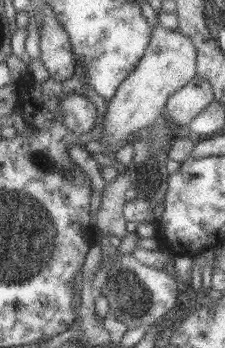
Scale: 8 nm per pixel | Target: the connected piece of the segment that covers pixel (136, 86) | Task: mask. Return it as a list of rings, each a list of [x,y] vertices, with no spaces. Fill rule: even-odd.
[[[159,23],[150,29],[150,41],[135,69],[121,81],[113,97],[108,100],[105,113],[101,117],[103,118],[103,135],[99,139],[99,145],[106,147],[108,144],[123,143],[124,140],[127,141],[127,136],[133,134],[135,130],[151,126],[159,119],[163,115],[167,98],[195,76],[195,57],[197,57],[197,50],[195,50],[192,40],[182,35],[178,30],[169,31]]]

